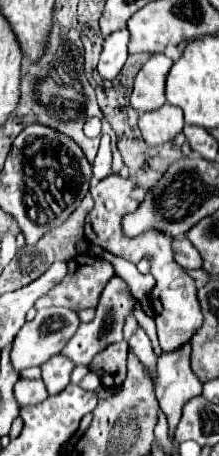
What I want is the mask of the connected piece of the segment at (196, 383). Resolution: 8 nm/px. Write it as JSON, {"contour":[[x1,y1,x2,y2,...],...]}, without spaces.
{"contour":[[184,344,170,354,162,354,152,382,160,410,168,418,168,436,174,440,174,430,182,418,182,406,190,398,202,394,202,382,190,370,190,344]]}

